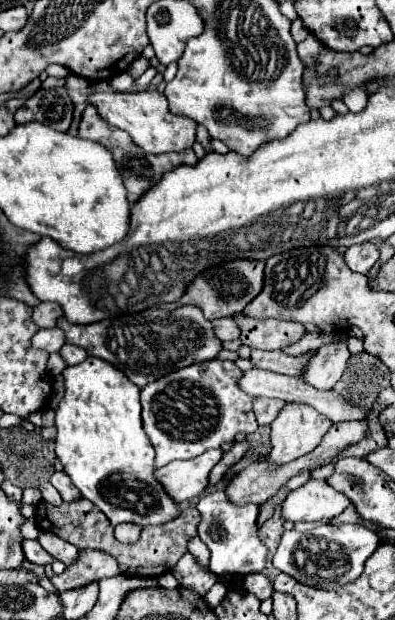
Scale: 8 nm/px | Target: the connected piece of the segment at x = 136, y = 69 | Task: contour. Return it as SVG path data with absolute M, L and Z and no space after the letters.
M141 55L141 57L139 57L139 59L135 59L135 63L133 63L133 65L127 69L127 73L129 73L131 77L139 79L139 77L141 77L141 75L147 71L147 67L149 67L149 61L147 61L147 59Z

